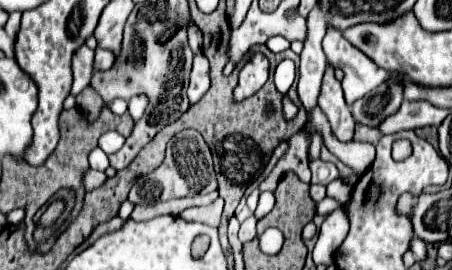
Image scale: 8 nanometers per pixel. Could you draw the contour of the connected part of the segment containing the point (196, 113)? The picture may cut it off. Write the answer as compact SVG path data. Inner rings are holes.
M264 44L258 46L260 52L264 52L268 56L270 63L270 74L268 82L250 98L246 98L244 102L240 104L234 104L232 102L232 76L216 76L212 78L212 86L210 90L202 96L200 102L192 104L188 108L188 112L184 112L176 122L164 126L154 138L152 142L148 142L148 146L144 146L144 150L140 150L140 154L132 160L132 164L128 168L138 168L140 170L156 170L162 160L164 160L164 150L166 150L166 144L168 140L174 136L174 132L180 132L184 128L196 128L200 130L200 134L206 138L212 154L214 154L214 168L216 168L216 176L218 176L218 192L220 196L224 198L224 214L222 214L222 222L219 225L219 237L223 250L227 253L230 250L230 245L227 236L228 220L234 216L234 210L246 190L246 186L250 184L252 180L252 174L258 174L262 172L262 166L268 164L270 160L270 154L272 150L276 148L276 144L280 140L288 140L292 135L302 130L307 122L307 114L304 110L301 102L298 102L297 83L299 78L298 67L300 62L299 55L292 52L292 50L286 50L282 54L274 54L270 52ZM283 59L291 59L295 62L297 74L295 83L291 86L286 93L286 96L292 100L292 102L298 107L298 113L291 121L286 121L282 115L282 98L284 94L280 94L272 82L276 64ZM268 102L272 102L272 108L274 112L267 114L266 106ZM218 140L226 140L226 146L220 146L220 150L216 150L214 142Z

